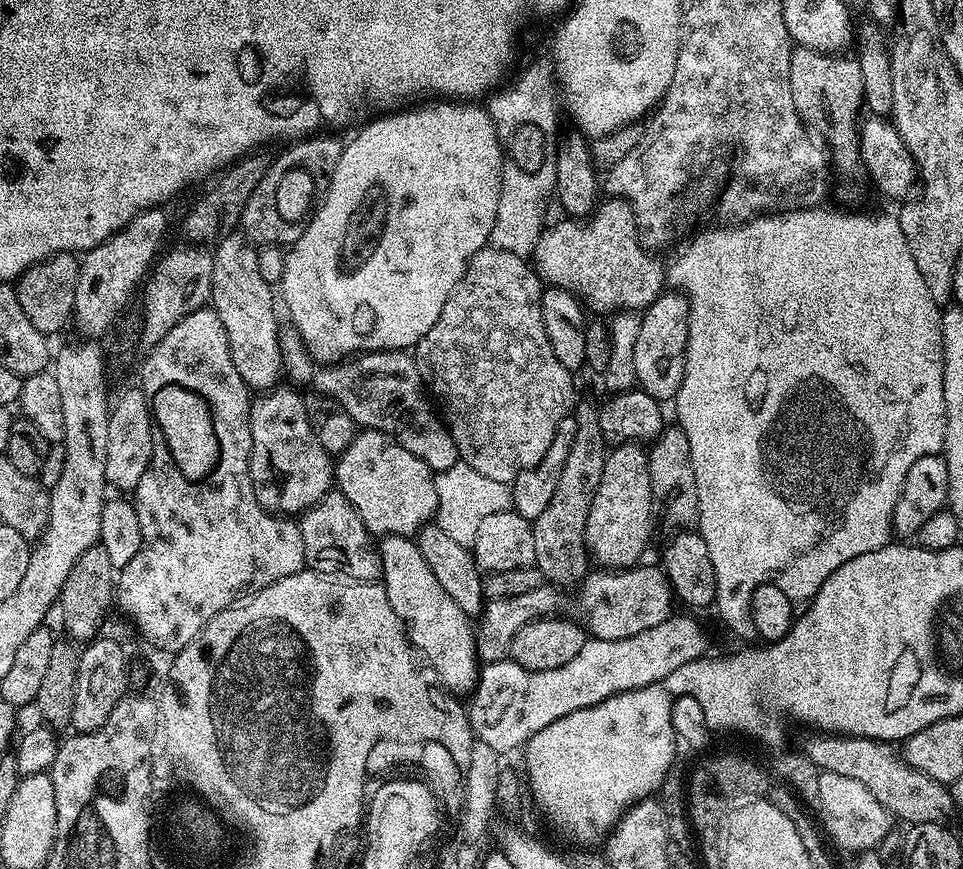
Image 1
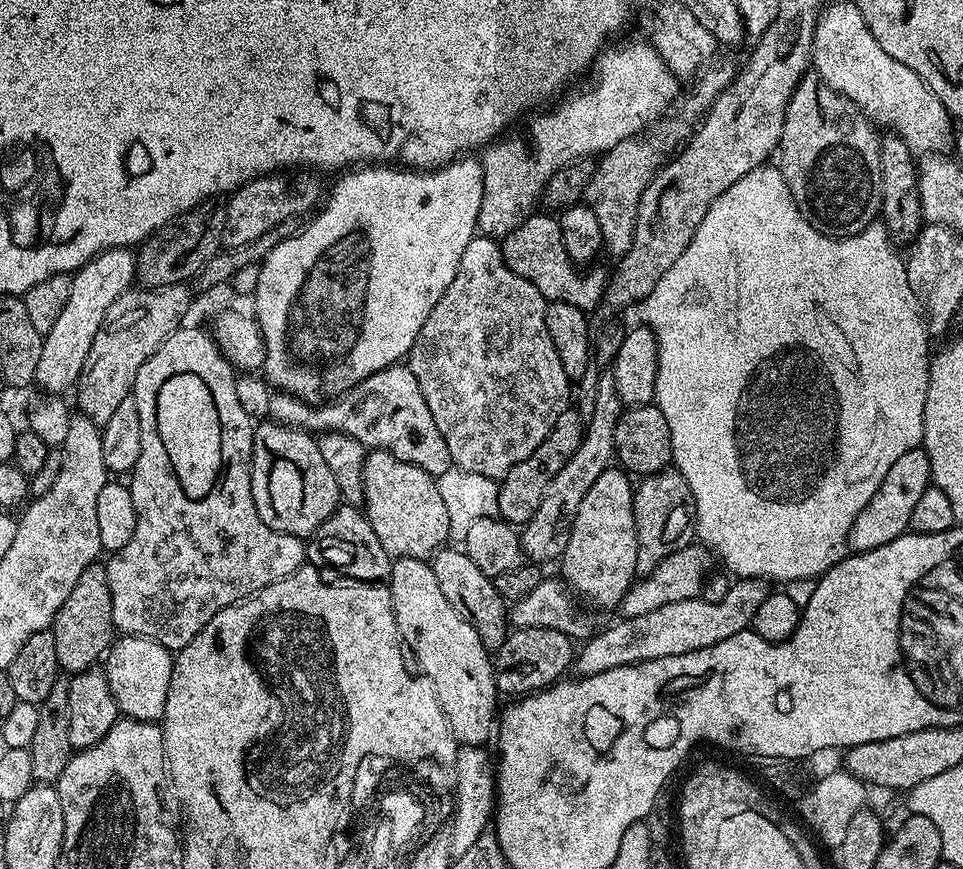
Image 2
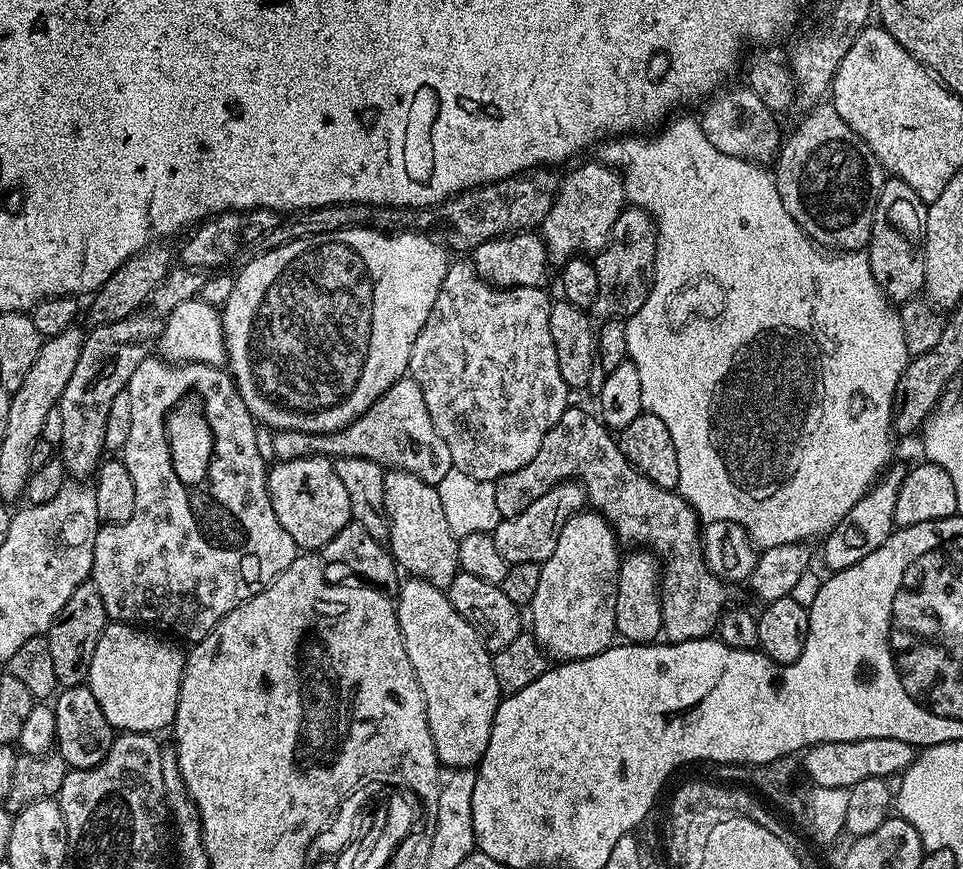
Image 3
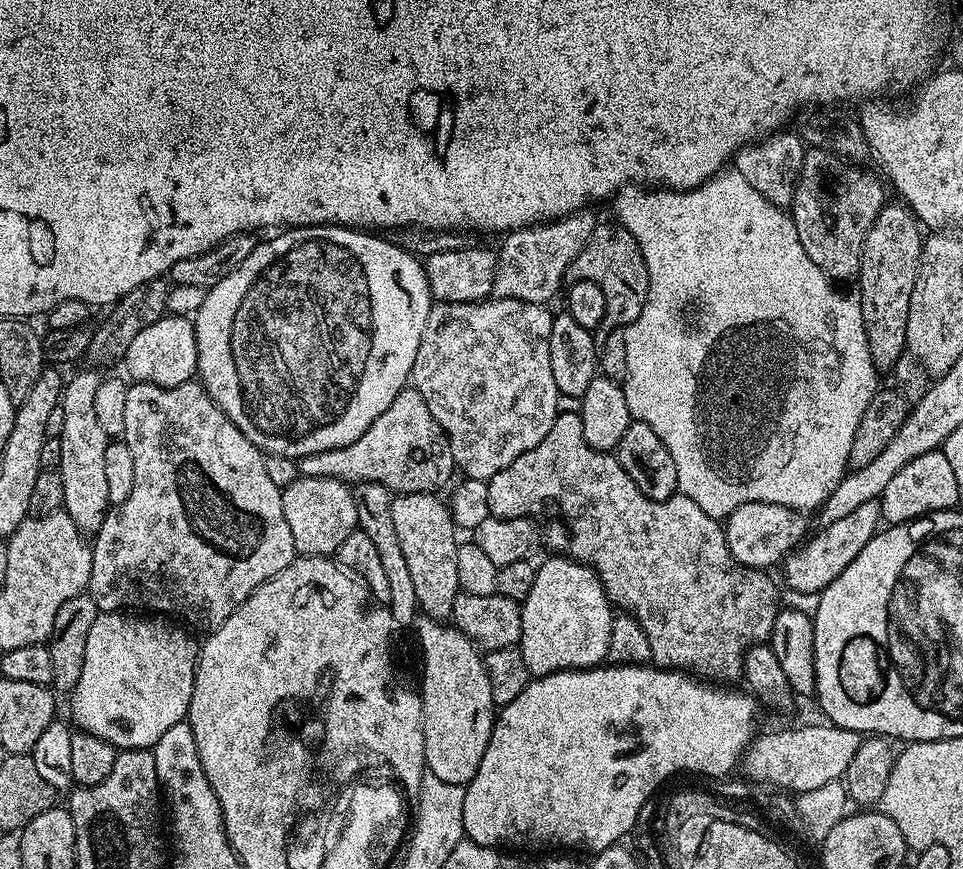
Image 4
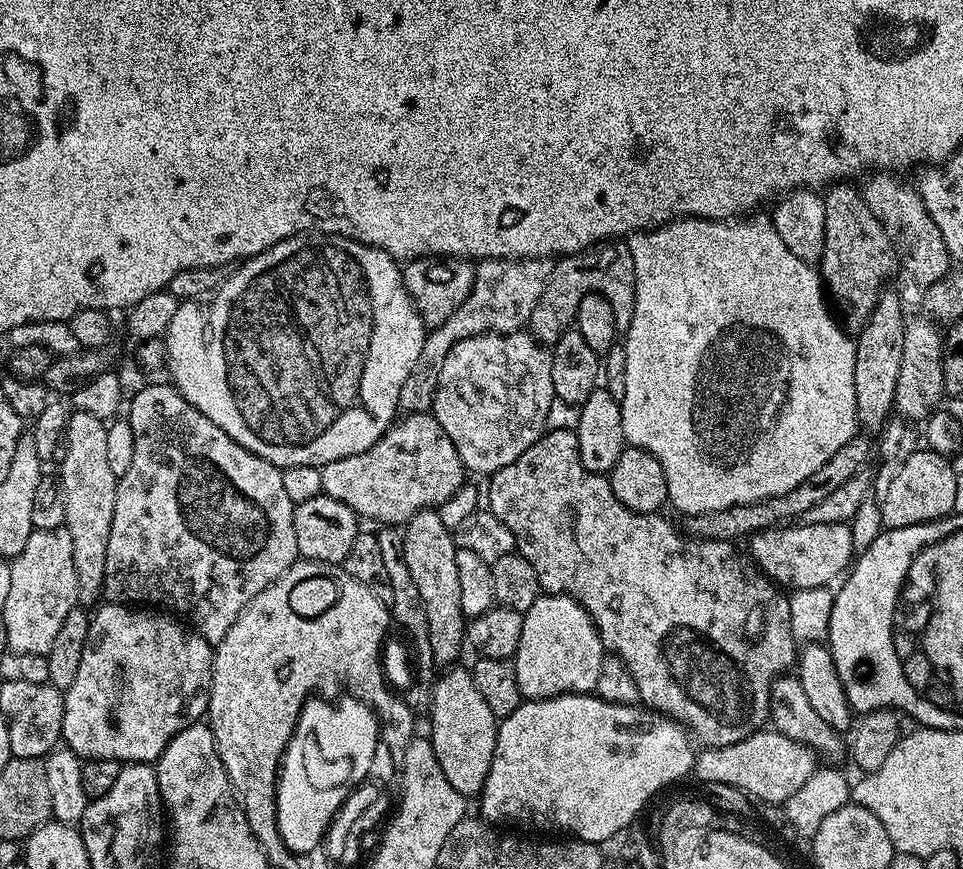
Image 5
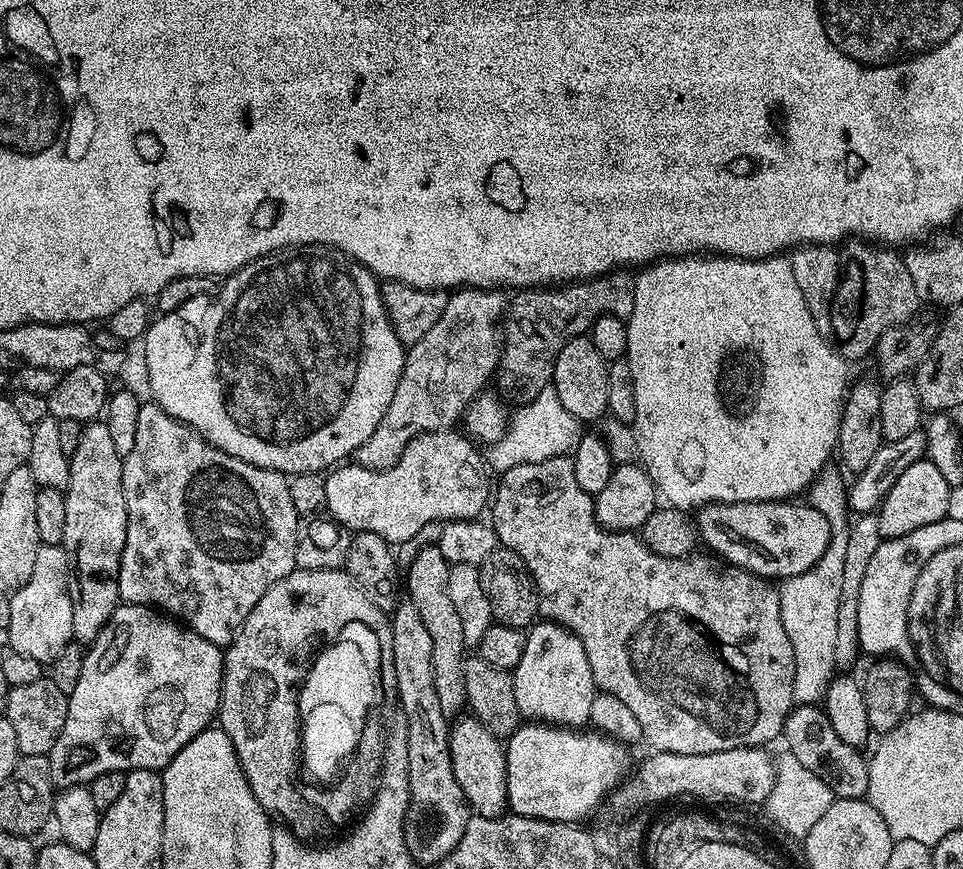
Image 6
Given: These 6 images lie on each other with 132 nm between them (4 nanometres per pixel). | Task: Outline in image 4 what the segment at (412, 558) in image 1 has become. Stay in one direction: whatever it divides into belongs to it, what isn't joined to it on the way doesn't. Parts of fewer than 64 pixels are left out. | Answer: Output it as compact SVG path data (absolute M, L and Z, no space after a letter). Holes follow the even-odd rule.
M420 618L415 621L416 636L420 639L420 652L424 655L424 685L418 688L420 700L422 702L422 738L424 739L424 767L427 771L434 774L434 778L442 778L442 782L450 782L451 784L467 785L474 778L474 774L478 774L478 766L482 763L482 754L486 754L486 746L490 742L490 734L492 727L496 724L498 715L498 706L494 702L494 698L490 694L490 678L486 674L486 666L481 649L473 644L470 638L466 638L466 634L462 634L451 623L432 620L429 618Z

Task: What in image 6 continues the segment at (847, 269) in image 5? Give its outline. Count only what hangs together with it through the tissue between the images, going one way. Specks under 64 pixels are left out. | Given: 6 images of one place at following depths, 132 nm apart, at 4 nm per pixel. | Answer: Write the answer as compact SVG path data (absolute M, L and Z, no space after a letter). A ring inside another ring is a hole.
M856 242L852 248L852 256L856 259L856 264L860 267L860 272L864 275L864 305L860 308L860 317L856 320L856 325L852 328L852 333L848 336L848 341L844 345L839 345L838 351L845 360L855 362L863 356L873 355L878 338L886 334L899 324L907 324L917 319L916 311L922 308L922 301L918 290L914 290L914 282L910 279L910 270L906 270L906 262L899 251L888 246L877 246L872 242Z

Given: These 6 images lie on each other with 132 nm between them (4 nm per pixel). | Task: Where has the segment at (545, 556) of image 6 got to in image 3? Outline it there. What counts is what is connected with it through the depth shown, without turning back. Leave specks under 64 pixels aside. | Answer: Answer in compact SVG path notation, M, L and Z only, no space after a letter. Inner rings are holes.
M567 408L567 410L562 414L562 418L558 418L558 422L555 426L548 431L546 438L542 438L542 446L538 450L538 454L534 454L534 458L530 458L530 462L526 462L526 466L522 466L518 470L514 470L505 476L499 476L499 478L495 480L494 483L496 486L496 497L498 498L498 510L500 511L501 517L512 517L514 515L522 514L522 512L526 510L532 502L538 498L542 498L542 494L546 494L546 490L555 488L557 484L562 484L565 480L571 480L573 478L583 484L584 495L587 503L591 505L595 511L599 512L601 516L608 519L608 524L616 531L616 535L621 545L632 544L628 546L639 546L641 549L651 550L656 553L662 565L662 571L660 574L660 606L662 622L664 623L664 627L662 629L663 635L674 644L682 642L683 640L703 640L711 637L713 633L717 631L720 622L720 615L723 614L725 608L729 607L729 585L725 583L725 581L716 577L715 574L706 566L706 558L704 557L704 541L702 539L702 521L700 517L697 516L695 510L687 504L679 491L671 488L663 488L662 486L654 486L654 482L650 482L650 478L646 478L641 472L639 472L626 458L626 454L619 446L617 437L613 435L609 429L605 428L599 419L591 417L590 414L586 414L583 410Z

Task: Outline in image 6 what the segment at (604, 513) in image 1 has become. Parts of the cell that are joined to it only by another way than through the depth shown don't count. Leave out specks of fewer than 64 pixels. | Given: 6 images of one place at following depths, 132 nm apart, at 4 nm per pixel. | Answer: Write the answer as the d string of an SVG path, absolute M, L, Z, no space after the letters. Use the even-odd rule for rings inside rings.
M551 622L533 623L526 632L526 650L522 650L522 658L518 658L518 666L511 669L511 673L514 698L518 701L518 710L525 721L577 730L588 724L590 702L594 702L598 689L594 674L590 674L590 661L586 658L586 650L582 650L582 642L578 642L570 629Z

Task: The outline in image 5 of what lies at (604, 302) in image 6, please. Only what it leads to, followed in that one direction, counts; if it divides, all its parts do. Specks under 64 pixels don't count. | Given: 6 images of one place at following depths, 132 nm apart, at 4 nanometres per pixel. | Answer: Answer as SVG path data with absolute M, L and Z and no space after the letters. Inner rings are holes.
M598 243L586 249L585 252L575 252L572 256L559 257L553 263L546 290L542 290L542 298L538 298L538 306L534 306L530 314L526 325L527 331L545 346L555 344L562 333L569 331L575 325L578 302L582 302L586 294L600 292L610 302L610 306L614 306L616 330L617 333L623 334L628 331L630 318L634 318L635 283L634 262L630 258L627 243Z

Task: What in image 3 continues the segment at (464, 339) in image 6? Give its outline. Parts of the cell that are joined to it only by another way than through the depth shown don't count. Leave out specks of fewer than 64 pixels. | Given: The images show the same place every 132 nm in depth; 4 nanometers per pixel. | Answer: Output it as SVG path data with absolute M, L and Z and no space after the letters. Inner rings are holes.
M591 163L574 169L568 177L565 175L561 179L556 201L550 206L542 225L549 261L563 262L571 256L595 254L607 248L614 222L618 222L626 207L623 175L615 167Z

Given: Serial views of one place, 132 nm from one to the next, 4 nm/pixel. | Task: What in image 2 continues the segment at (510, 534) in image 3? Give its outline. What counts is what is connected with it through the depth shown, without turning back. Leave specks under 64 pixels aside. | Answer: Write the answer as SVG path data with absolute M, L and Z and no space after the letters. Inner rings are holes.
M611 370L601 371L598 382L598 394L594 398L594 414L586 417L584 443L578 446L576 453L554 474L552 481L546 486L546 494L542 502L538 502L538 510L527 521L521 531L520 544L523 546L525 559L531 563L544 560L559 561L566 550L566 542L570 538L570 530L574 522L574 514L578 510L578 502L586 498L586 490L594 486L598 474L602 474L613 463L614 430L616 421L622 415L622 405L618 398L618 390L614 390L614 374Z

